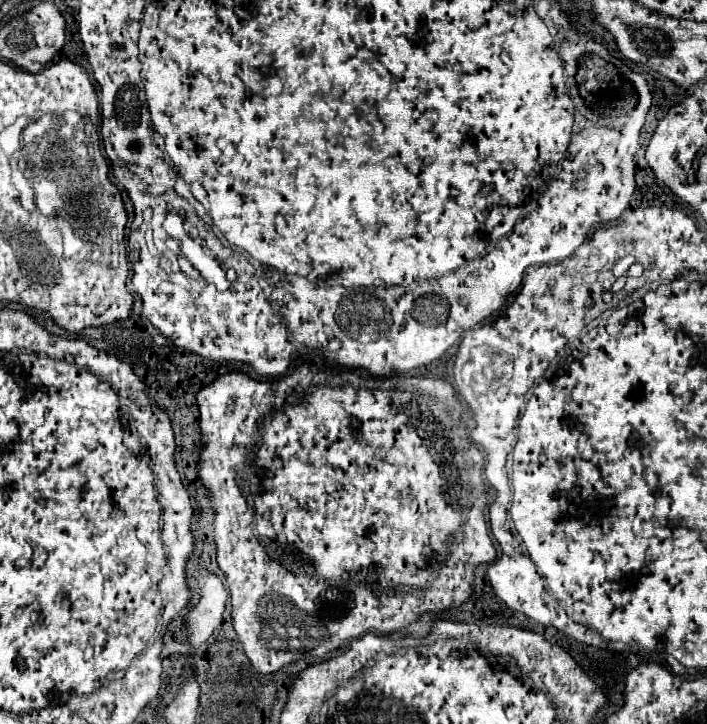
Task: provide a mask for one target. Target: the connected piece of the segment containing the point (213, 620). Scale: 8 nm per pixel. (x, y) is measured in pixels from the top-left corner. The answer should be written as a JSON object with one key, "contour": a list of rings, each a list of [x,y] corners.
{"contour":[[[202,567],[200,575],[202,599],[188,613],[188,633],[192,647],[202,645],[212,635],[212,631],[222,623],[222,613],[228,599],[222,581],[214,573],[208,573],[208,569]]]}

